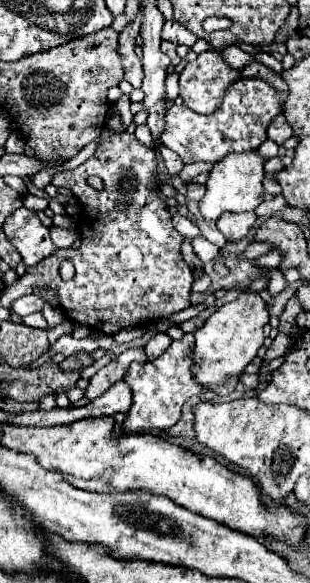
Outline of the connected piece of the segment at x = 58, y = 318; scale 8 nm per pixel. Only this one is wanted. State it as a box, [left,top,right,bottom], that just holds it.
[42,303,65,330]

